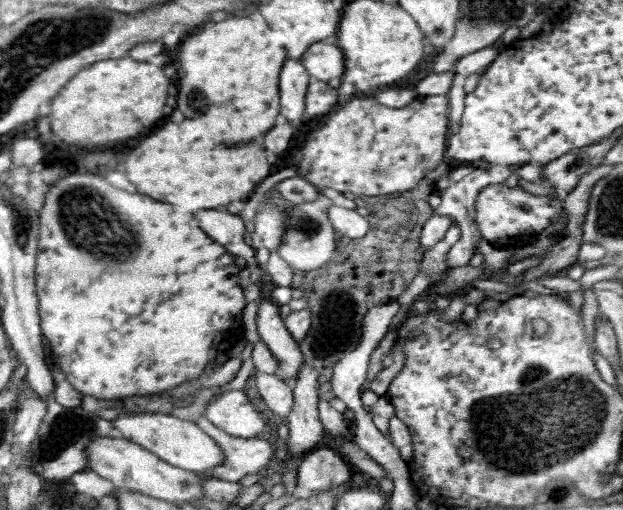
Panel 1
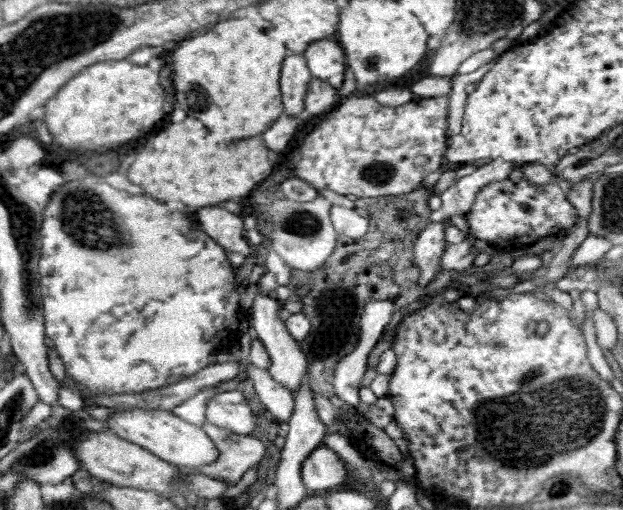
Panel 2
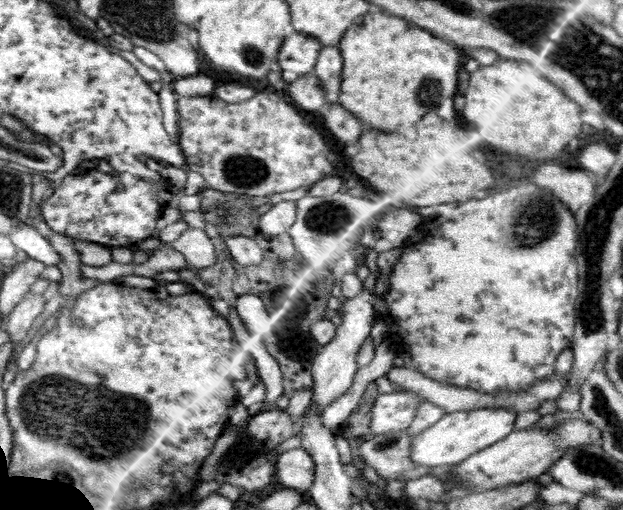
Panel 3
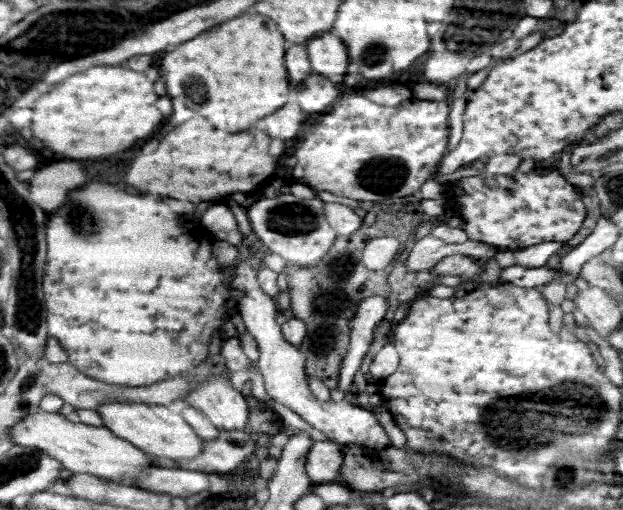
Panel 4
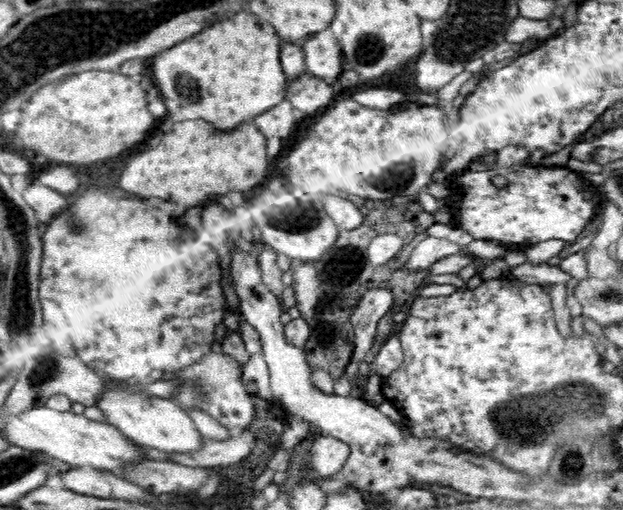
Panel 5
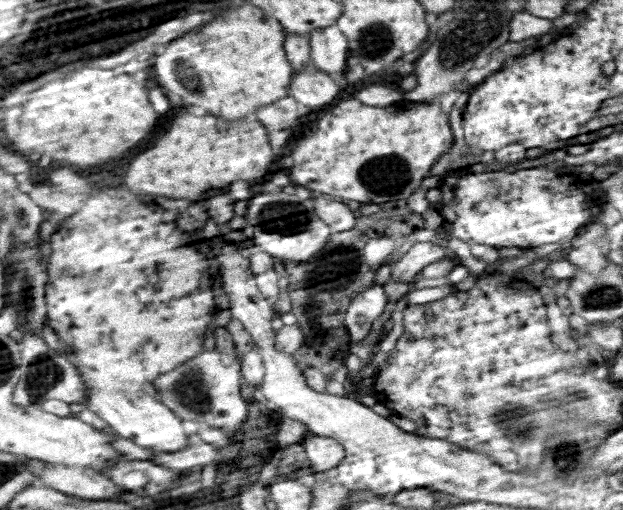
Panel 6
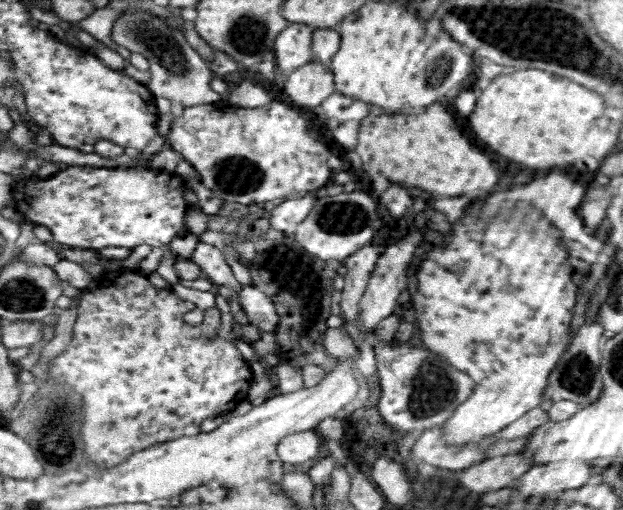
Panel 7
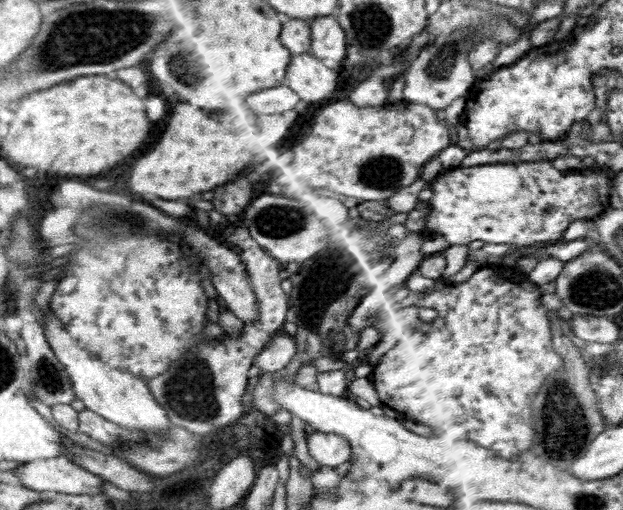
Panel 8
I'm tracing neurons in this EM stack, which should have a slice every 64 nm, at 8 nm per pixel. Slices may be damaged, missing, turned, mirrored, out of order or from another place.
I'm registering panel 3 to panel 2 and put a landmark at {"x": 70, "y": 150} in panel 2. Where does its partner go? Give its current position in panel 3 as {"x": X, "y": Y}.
{"x": 549, "y": 153}

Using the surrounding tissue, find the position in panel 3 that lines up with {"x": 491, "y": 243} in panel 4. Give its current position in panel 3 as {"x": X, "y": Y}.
{"x": 134, "y": 240}

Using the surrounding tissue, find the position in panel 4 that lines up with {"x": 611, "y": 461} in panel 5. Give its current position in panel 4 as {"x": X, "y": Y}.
{"x": 606, "y": 464}

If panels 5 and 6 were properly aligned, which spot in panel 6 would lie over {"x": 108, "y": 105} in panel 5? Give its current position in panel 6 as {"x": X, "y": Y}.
{"x": 113, "y": 102}

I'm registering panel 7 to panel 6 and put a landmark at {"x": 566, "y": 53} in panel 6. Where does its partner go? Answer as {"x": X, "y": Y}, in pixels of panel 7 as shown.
{"x": 56, "y": 53}

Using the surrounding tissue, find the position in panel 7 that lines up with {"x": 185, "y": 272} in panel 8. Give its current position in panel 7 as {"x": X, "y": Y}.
{"x": 439, "y": 268}

